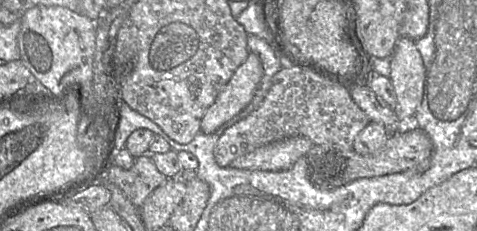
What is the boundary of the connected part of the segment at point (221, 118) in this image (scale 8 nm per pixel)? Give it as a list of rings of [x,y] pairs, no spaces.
[[[250,52],[246,60],[235,70],[215,102],[206,110],[201,121],[201,131],[212,134],[239,114],[252,100],[262,76],[263,67],[260,58]]]

